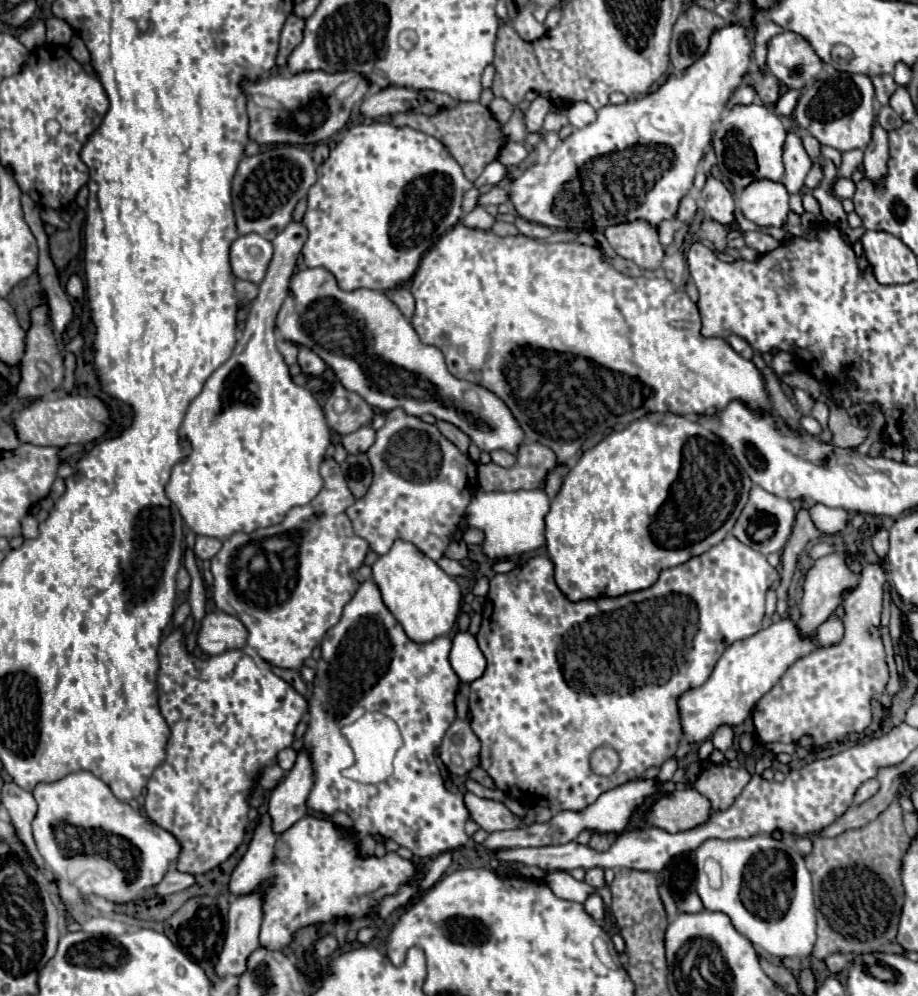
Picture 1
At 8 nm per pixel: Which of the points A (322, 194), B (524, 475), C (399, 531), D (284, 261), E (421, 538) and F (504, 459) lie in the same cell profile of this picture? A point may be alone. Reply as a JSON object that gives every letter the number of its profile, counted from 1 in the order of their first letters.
{"A":1,"B":2,"C":3,"D":4,"E":3,"F":5}

